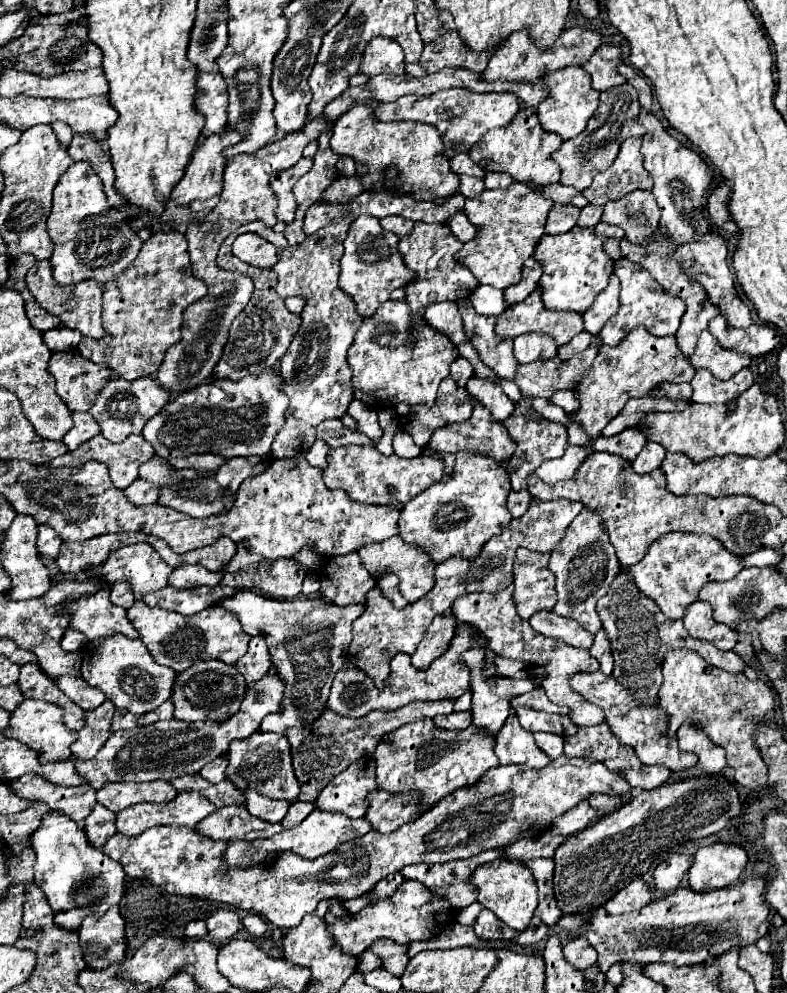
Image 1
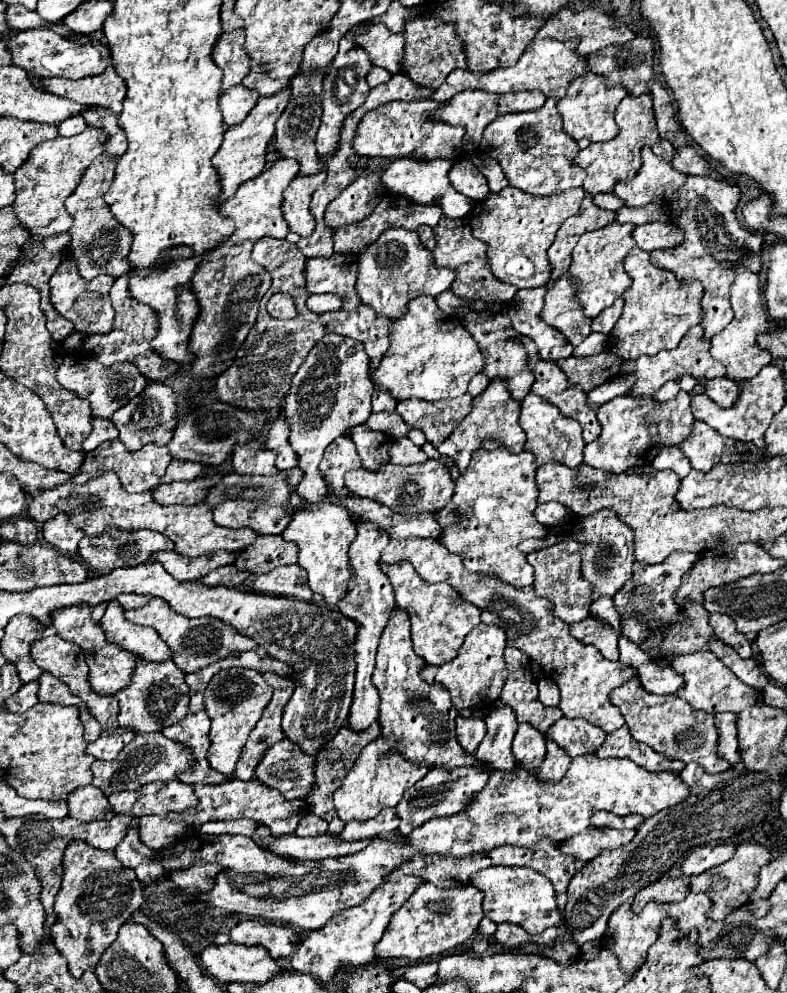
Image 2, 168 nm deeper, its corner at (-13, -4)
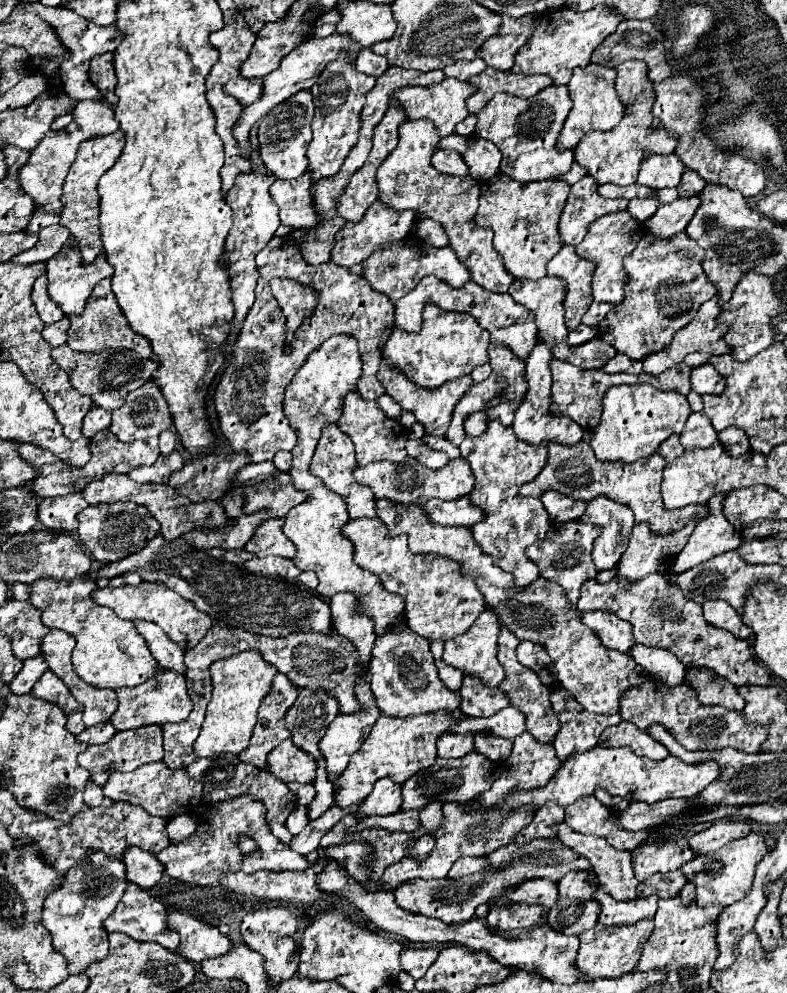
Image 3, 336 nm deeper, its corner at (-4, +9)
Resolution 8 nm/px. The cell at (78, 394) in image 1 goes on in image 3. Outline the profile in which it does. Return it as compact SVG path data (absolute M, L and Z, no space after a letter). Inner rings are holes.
M61 345L61 347L53 349L53 361L63 371L69 373L71 385L79 393L89 395L97 407L113 411L113 409L121 407L121 401L125 399L125 395L129 391L133 391L133 389L141 387L145 381L149 381L159 365L151 359L139 357L131 349L107 349L107 351L109 351L109 355L105 355L105 353L79 353L79 351L69 349L69 345Z

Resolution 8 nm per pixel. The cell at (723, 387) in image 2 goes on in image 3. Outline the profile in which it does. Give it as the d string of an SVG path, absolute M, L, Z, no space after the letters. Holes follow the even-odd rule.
M703 363L691 369L691 389L699 395L721 393L725 389L725 379L715 371L711 363Z

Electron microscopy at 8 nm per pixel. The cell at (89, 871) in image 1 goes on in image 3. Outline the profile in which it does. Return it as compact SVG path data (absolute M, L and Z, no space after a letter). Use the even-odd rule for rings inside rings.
M93 849L79 861L79 865L81 869L69 869L63 875L63 883L45 899L41 911L41 925L49 929L53 947L67 959L71 975L81 973L93 961L107 957L109 941L103 923L113 913L129 885L123 861L111 859L101 849Z

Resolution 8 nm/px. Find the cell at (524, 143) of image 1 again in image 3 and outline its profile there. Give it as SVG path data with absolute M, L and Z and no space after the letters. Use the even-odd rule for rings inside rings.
M551 85L529 99L497 93L479 113L475 135L493 141L503 153L501 173L509 175L513 181L545 181L567 173L573 167L571 151L557 151L557 137L563 129L565 117L571 109L567 87Z

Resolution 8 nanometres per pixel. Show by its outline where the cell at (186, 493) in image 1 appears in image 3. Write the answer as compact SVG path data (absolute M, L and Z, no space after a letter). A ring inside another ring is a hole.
M263 461L263 463L255 463L255 465L245 465L243 469L239 469L235 473L235 479L231 481L231 489L241 489L243 491L243 513L245 515L253 515L253 513L267 513L271 519L281 519L285 517L285 513L293 507L299 505L301 501L305 501L305 497L301 497L301 493L297 493L297 489L293 489L293 483L289 483L289 475L279 471L273 461Z

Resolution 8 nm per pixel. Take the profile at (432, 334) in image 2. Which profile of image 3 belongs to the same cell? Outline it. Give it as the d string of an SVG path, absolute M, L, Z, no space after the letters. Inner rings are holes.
M433 303L423 307L423 325L419 333L407 333L399 327L393 329L389 341L383 347L383 359L391 361L391 367L425 389L437 389L447 381L461 375L469 375L477 365L487 363L489 333L477 325L467 313L443 311Z

